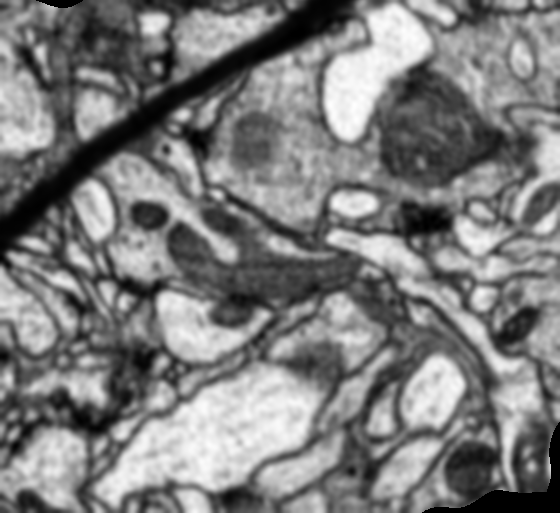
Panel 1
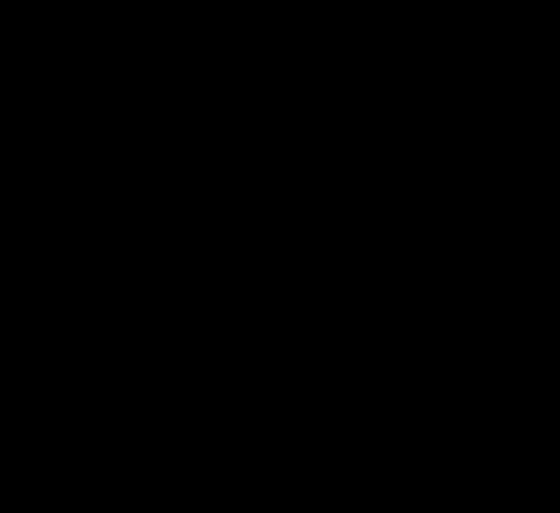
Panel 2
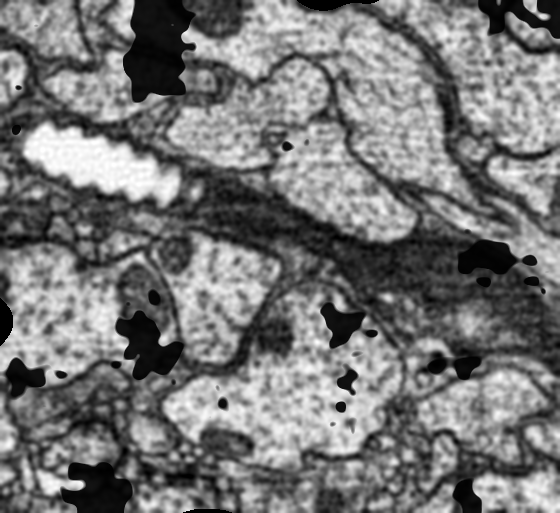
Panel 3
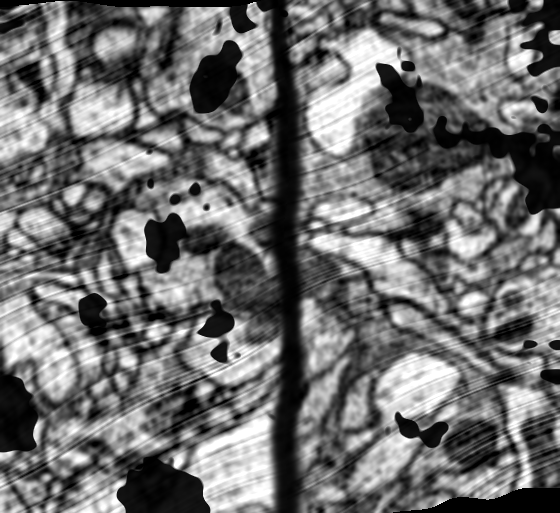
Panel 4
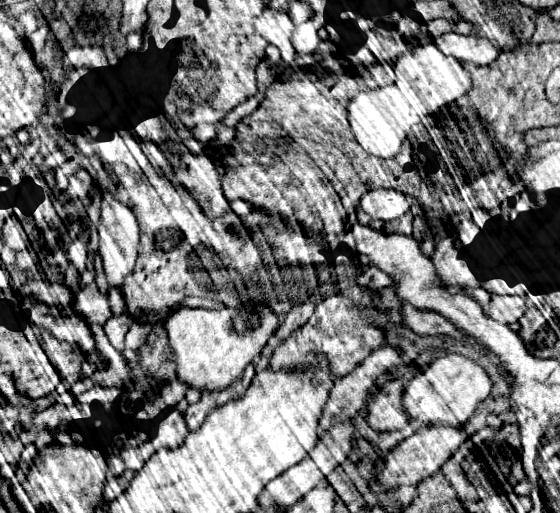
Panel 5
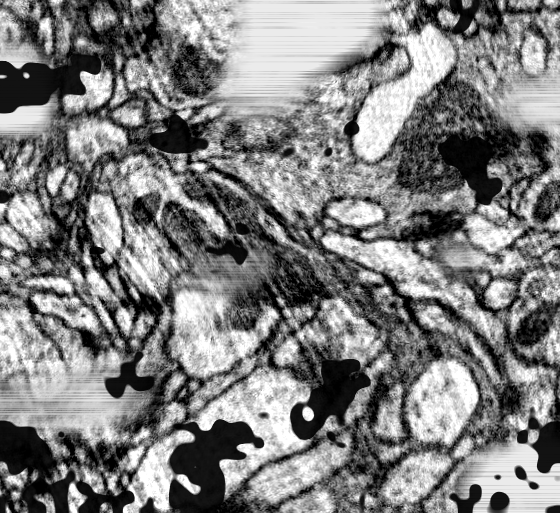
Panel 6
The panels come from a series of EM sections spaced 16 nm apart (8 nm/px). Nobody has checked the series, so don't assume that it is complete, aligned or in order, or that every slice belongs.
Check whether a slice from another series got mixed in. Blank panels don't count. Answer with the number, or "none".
3

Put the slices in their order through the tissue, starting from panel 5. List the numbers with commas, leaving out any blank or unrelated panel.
5, 1, 6, 4

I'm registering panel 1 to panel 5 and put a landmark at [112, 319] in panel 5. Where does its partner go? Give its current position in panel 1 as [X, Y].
[102, 279]

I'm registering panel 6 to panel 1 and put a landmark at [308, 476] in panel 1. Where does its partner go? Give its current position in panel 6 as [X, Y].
[314, 474]

